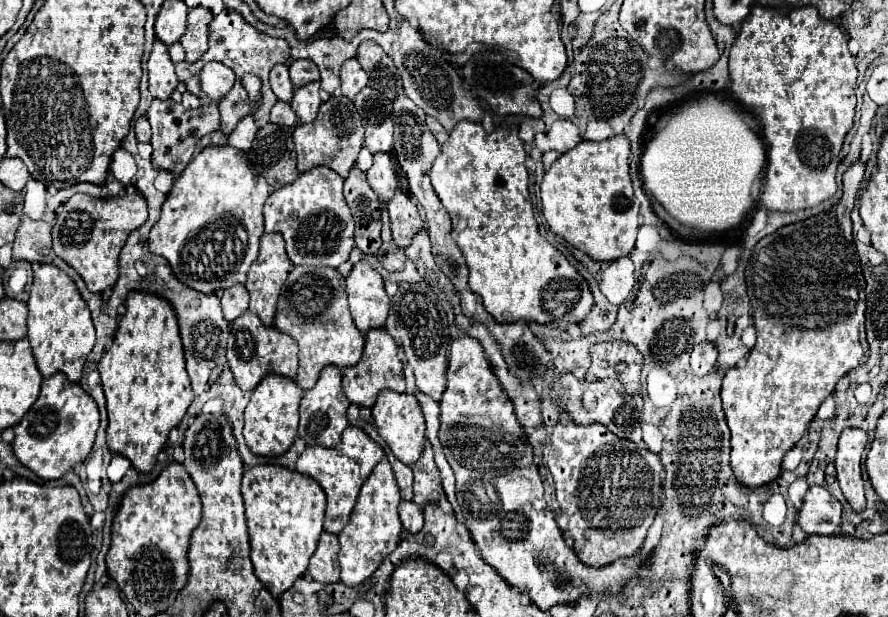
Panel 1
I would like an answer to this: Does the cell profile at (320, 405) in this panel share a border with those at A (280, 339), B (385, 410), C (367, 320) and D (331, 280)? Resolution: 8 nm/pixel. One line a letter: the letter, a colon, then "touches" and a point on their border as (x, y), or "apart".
A: apart
B: apart
C: apart
D: touches (320, 372)

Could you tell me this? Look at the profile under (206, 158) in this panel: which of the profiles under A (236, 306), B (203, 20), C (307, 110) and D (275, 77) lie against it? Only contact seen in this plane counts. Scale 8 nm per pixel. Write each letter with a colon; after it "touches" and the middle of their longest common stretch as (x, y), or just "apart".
A: touches (233, 285)
B: apart
C: apart
D: apart

